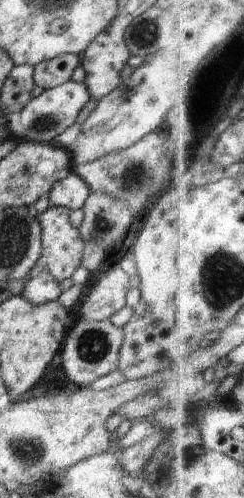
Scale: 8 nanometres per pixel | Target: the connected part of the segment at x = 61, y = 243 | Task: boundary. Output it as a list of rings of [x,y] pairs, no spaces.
[[[49,207],[46,212],[36,216],[37,223],[41,228],[41,258],[35,264],[31,274],[24,280],[27,282],[31,276],[37,276],[40,271],[51,272],[57,282],[63,282],[65,278],[71,278],[73,273],[82,265],[82,253],[84,248],[81,234],[77,228],[70,223],[71,211],[62,207]]]

